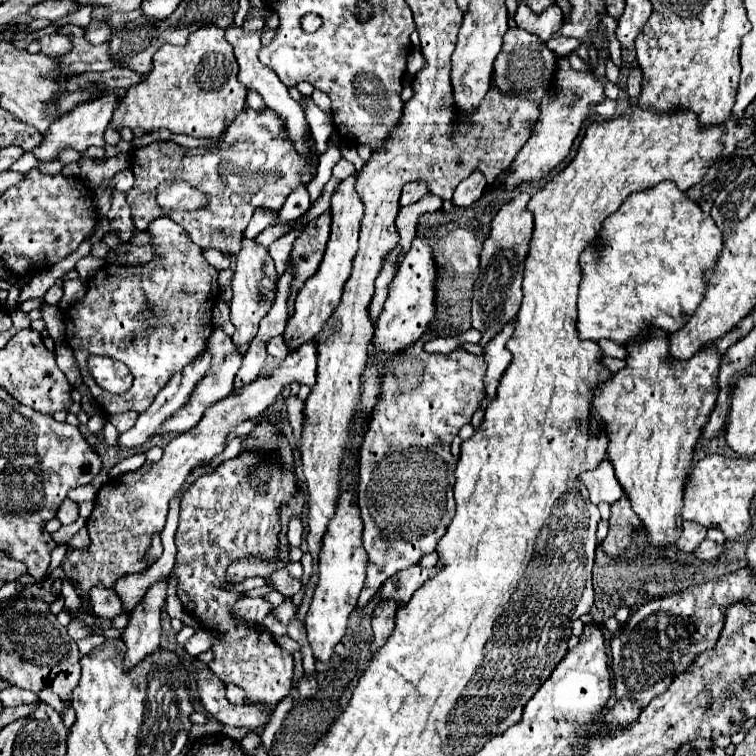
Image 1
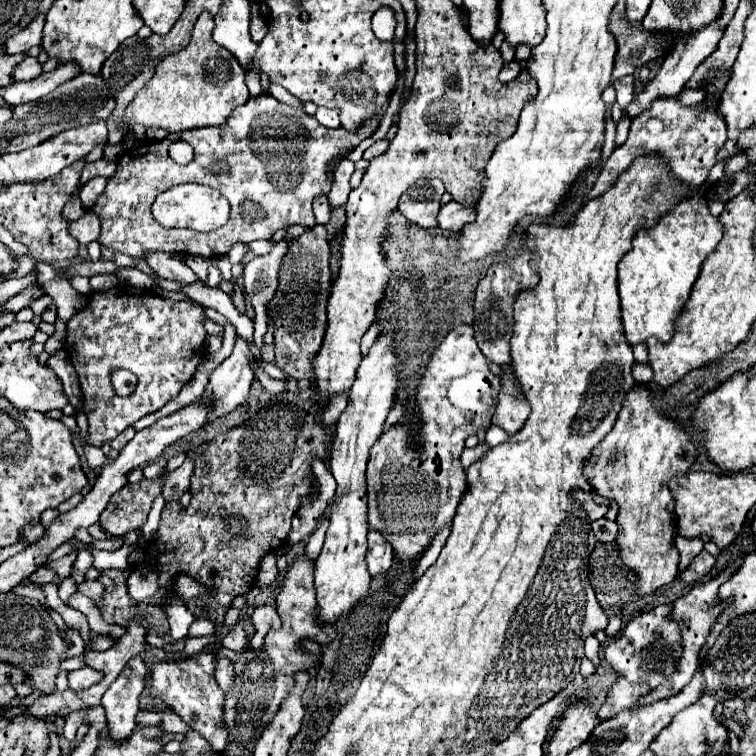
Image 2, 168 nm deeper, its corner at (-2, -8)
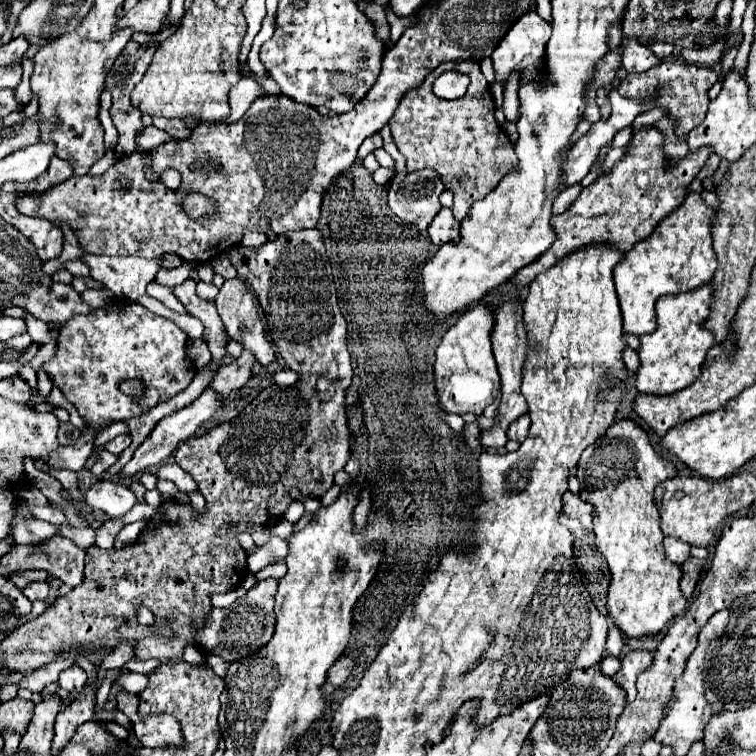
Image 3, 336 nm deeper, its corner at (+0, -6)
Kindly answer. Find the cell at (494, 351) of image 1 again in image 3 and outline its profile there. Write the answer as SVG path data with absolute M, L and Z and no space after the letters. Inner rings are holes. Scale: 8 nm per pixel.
M522 415L522 419L516 419L510 429L508 429L508 439L514 439L518 443L522 443L522 439L526 439L528 435L528 427L530 427L530 417Z

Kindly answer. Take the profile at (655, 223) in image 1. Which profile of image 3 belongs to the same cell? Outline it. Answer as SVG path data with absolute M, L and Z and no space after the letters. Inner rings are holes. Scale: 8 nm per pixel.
M688 193L684 203L670 217L658 223L650 239L636 243L636 247L628 251L624 259L614 267L614 283L626 333L640 337L656 329L654 303L658 297L668 293L694 291L712 281L712 275L716 271L710 233L712 219L714 209L702 201L700 193Z

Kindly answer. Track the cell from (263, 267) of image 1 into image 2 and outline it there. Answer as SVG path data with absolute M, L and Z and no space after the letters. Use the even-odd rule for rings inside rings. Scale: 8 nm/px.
M236 337L232 355L212 371L206 387L206 393L216 393L216 413L212 413L214 419L228 415L238 405L248 401L254 379L252 363L254 355L250 353L250 343L244 337Z

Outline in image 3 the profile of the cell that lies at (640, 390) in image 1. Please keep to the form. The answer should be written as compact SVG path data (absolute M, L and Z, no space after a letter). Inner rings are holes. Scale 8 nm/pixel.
M628 419L616 421L598 445L586 447L576 467L580 499L594 507L596 547L610 569L608 617L628 639L658 635L670 619L686 609L686 599L680 591L682 573L664 553L664 535L654 503L656 485L672 477L676 477L676 467L660 459L648 435Z

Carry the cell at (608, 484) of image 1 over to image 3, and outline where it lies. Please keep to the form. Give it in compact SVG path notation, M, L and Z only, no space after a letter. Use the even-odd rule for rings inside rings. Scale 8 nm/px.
M566 491L562 497L562 511L572 519L578 519L586 529L592 529L592 505L580 501L578 494Z

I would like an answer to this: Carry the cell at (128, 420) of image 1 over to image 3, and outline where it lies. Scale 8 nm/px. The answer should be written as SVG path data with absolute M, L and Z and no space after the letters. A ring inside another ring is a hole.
M118 435L118 437L114 437L112 441L108 441L108 443L104 445L104 449L110 451L110 453L114 453L114 455L120 455L130 443L132 443L130 435Z

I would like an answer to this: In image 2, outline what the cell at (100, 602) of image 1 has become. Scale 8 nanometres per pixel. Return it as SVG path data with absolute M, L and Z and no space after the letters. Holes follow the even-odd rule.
M84 581L78 585L78 591L84 593L86 597L94 599L94 601L102 601L104 595L104 585L100 581Z

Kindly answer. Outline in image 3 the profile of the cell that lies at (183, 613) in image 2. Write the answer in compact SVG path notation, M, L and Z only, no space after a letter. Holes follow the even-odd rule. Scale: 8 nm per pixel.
M189 643L185 649L183 654L183 660L188 662L191 665L201 665L207 664L207 660L204 654L201 655L201 653L198 651L192 643Z

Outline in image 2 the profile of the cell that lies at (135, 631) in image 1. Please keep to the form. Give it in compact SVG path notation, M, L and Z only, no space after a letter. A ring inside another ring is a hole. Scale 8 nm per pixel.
M134 657L122 669L120 677L108 687L102 697L102 705L106 709L108 729L112 737L120 741L120 737L128 737L136 725L138 699L146 687L148 667L142 657Z

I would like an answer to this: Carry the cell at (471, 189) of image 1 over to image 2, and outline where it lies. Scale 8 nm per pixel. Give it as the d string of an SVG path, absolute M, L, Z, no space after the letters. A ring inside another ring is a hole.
M450 201L442 205L438 213L438 227L448 231L460 231L474 217L474 207L466 207L458 201Z

